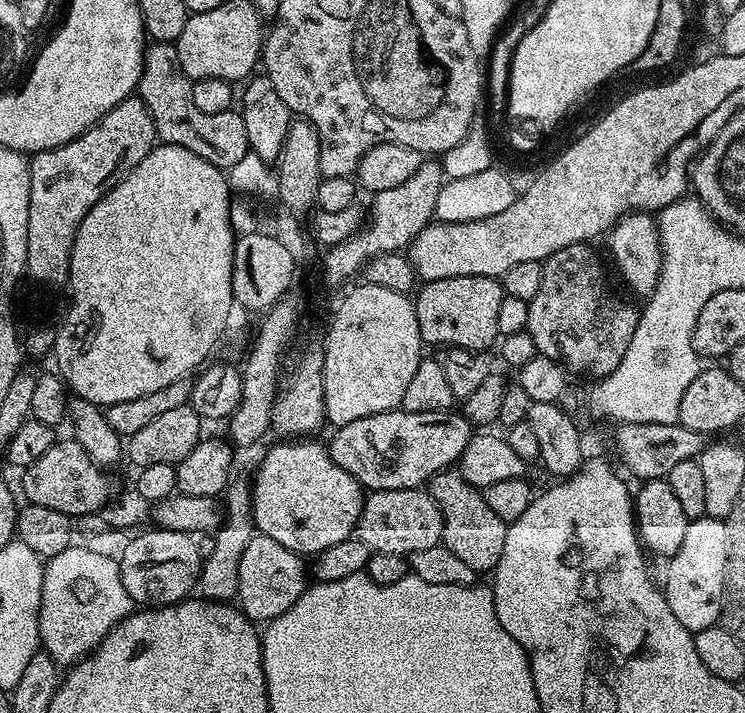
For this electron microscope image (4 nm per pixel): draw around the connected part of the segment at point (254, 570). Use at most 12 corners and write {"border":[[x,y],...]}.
{"border":[[253,535],[236,600],[253,622],[286,614],[310,584],[301,553]]}

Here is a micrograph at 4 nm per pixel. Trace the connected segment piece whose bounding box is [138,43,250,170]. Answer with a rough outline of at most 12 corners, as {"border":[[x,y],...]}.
{"border":[[175,43],[144,54],[138,95],[163,143],[221,170],[250,151],[243,115],[205,114]]}

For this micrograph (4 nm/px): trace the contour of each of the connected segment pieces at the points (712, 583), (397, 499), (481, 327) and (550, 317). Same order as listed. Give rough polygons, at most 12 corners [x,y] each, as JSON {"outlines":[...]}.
{"outlines":[[[702,515],[667,561],[662,591],[693,634],[724,609],[726,526]],[[423,487],[369,491],[355,535],[411,558],[444,539]],[[459,276],[414,296],[425,345],[488,352],[501,281]],[[587,243],[542,261],[528,301],[537,353],[616,370],[641,314]]]}

